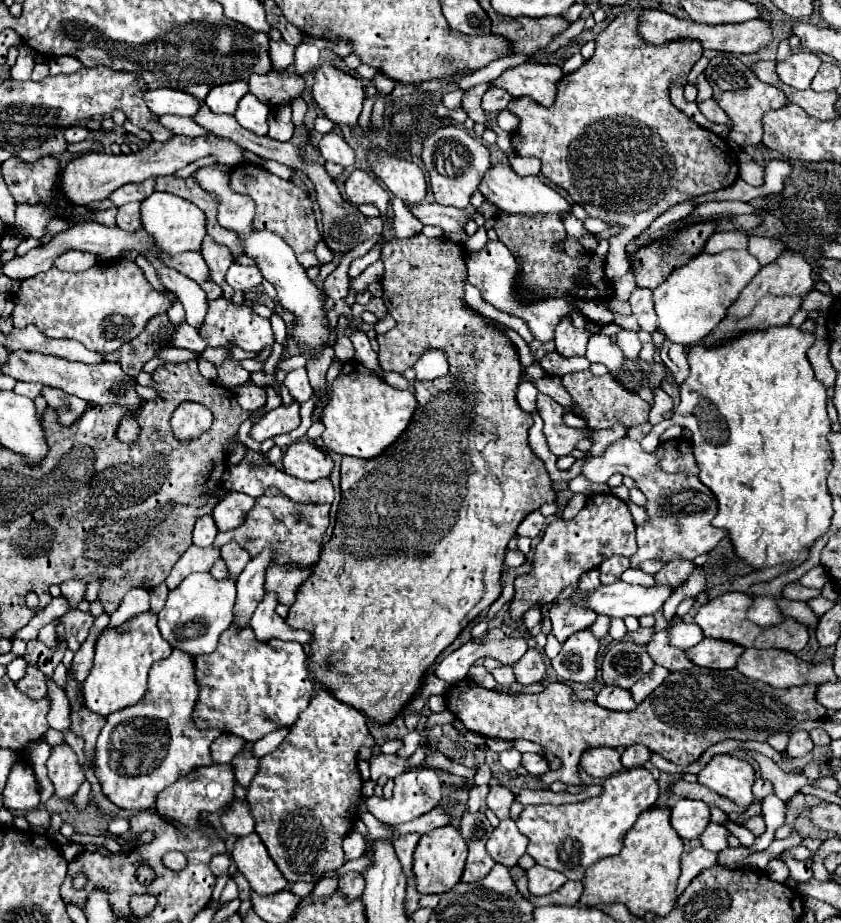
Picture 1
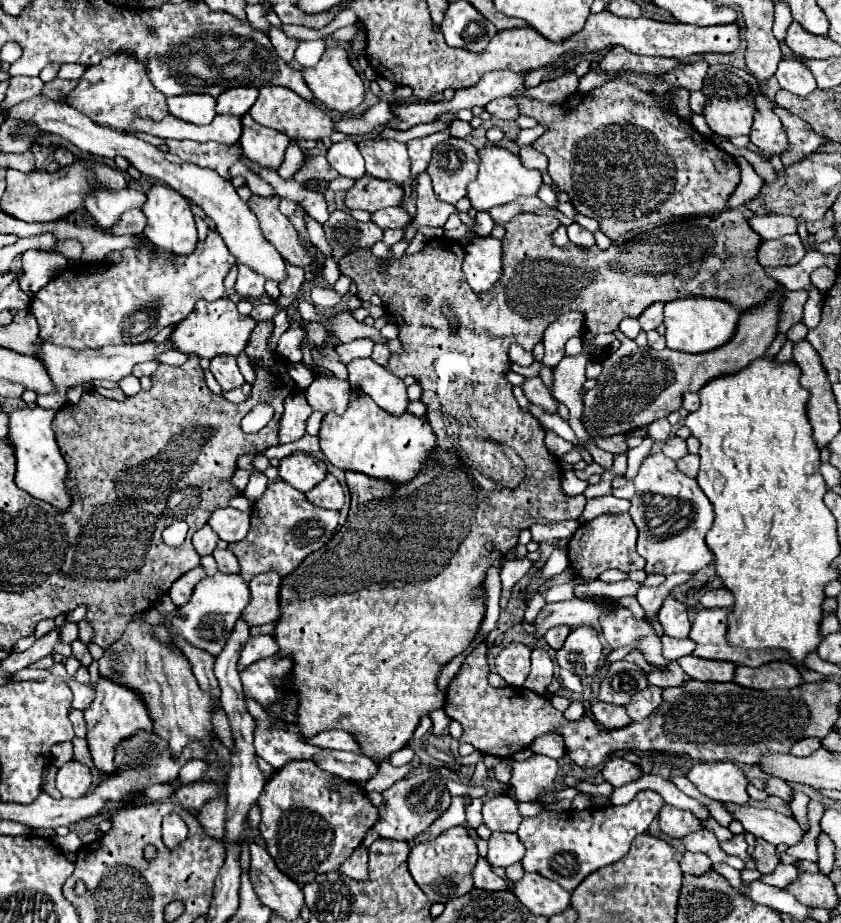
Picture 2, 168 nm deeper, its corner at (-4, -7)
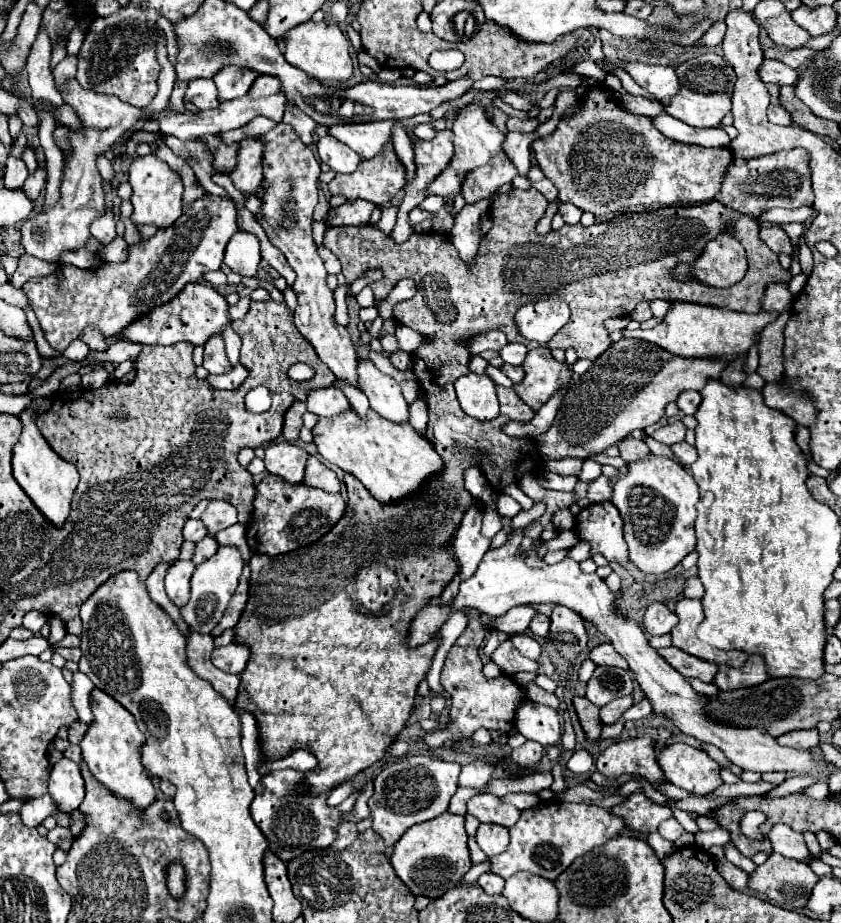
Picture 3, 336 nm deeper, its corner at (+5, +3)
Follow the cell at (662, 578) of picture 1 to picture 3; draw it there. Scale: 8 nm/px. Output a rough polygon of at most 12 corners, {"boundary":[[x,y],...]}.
{"boundary":[[651,603],[641,625],[649,635],[665,635],[677,615],[665,603]]}

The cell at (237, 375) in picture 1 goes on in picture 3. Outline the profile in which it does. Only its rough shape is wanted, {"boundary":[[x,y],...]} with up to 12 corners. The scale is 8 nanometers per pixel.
{"boundary":[[221,337],[203,345],[203,367],[209,373],[227,373],[231,363]]}

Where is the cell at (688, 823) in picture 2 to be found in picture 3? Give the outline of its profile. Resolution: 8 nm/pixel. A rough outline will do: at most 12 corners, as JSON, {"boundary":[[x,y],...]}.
{"boundary":[[641,793],[629,795],[611,813],[639,833],[657,831],[673,817]]}

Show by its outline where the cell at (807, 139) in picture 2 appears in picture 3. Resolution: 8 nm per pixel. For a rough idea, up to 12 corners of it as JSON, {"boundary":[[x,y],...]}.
{"boundary":[[769,105],[767,117],[775,125],[791,125],[783,105]]}

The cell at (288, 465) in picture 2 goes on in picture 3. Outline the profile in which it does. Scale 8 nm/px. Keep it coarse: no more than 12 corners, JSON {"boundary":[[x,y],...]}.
{"boundary":[[285,441],[267,445],[271,475],[301,483],[307,451]]}

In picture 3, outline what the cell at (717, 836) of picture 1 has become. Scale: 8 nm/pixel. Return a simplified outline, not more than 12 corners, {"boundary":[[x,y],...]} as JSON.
{"boundary":[[667,819],[659,825],[657,833],[675,841],[683,835],[683,827],[677,819]]}

